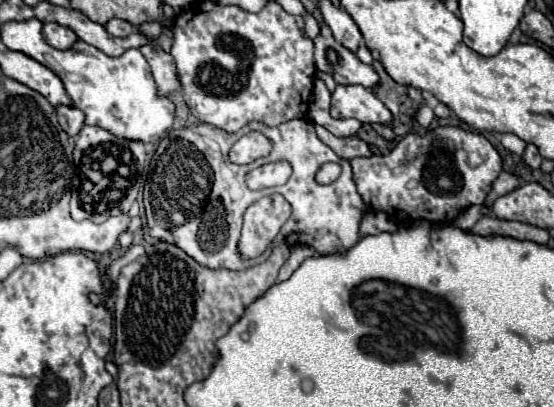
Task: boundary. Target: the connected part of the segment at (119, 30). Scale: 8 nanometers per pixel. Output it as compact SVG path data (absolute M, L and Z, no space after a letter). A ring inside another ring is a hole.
M118 18L110 20L106 24L106 30L108 30L108 34L112 34L116 38L128 38L132 34L132 26L128 22L124 22L124 20L118 20Z

